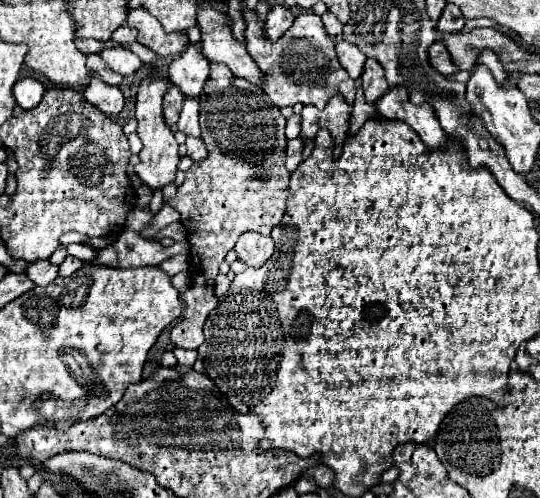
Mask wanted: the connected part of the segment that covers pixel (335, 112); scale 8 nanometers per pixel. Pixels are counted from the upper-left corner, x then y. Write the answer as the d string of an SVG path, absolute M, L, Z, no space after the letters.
M340 95L332 97L324 109L316 109L312 105L306 105L302 111L300 139L302 141L314 139L318 133L318 127L322 127L322 129L330 131L336 149L340 149L344 145L344 139L346 139L350 111L352 111L352 105L346 103Z

